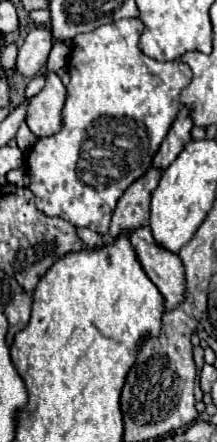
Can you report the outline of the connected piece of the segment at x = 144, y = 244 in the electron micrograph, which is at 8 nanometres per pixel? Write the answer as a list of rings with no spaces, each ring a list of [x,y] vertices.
[[[148,226],[134,228],[130,232],[132,248],[146,272],[146,276],[154,282],[154,286],[164,296],[166,310],[172,310],[178,306],[178,302],[184,298],[184,266],[180,258],[164,248],[160,248]]]

